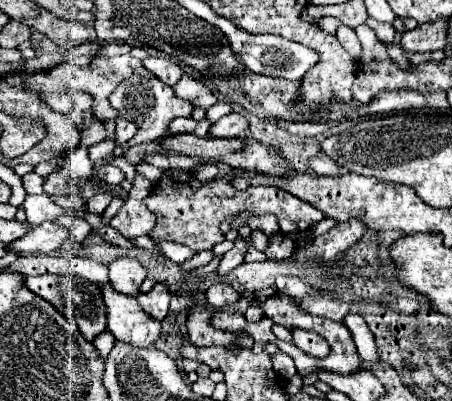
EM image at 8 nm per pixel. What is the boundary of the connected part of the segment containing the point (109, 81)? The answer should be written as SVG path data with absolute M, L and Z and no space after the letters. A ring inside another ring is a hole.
M122 54L122 56L112 56L112 58L102 58L102 56L94 56L86 62L86 66L80 66L80 64L74 64L72 60L70 62L64 62L64 64L58 64L54 66L52 70L48 72L42 72L42 74L34 74L30 78L30 86L32 90L44 90L44 92L66 92L66 90L84 90L88 94L94 96L94 118L98 120L114 120L116 118L116 110L108 104L108 96L112 90L116 90L116 84L120 84L122 80L126 80L128 76L132 74L138 74L138 76L148 76L148 78L154 78L142 64L136 64L136 58L130 56L130 54Z

